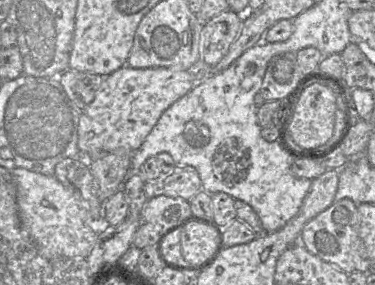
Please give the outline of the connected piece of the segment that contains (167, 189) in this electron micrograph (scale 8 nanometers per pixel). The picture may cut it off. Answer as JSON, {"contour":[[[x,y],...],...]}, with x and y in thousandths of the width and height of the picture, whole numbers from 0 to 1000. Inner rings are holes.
{"contour":[[[469,582],[424,639],[424,670],[443,688],[507,705],[533,667],[539,639],[512,582]]]}

